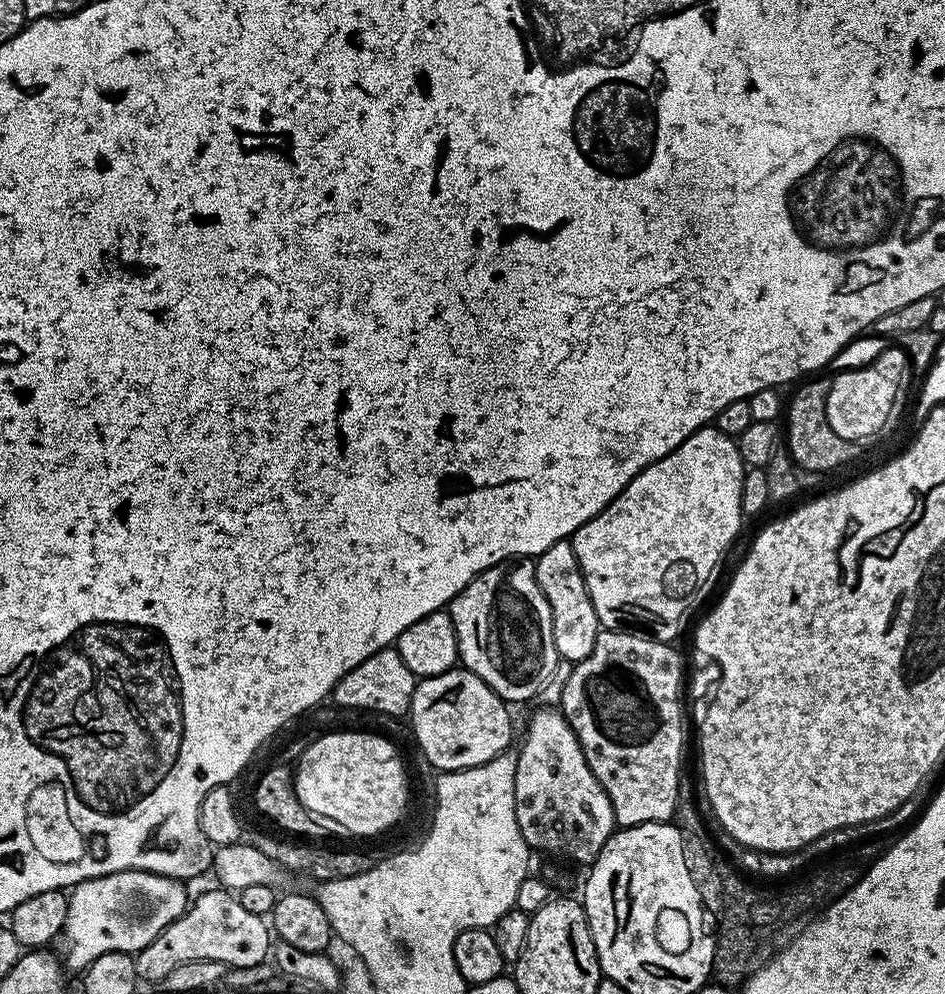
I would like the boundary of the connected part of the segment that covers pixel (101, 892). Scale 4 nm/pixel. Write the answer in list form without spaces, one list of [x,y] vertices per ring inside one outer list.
[[[127,868],[125,872],[99,876],[75,885],[68,898],[66,926],[58,940],[58,945],[60,944],[58,952],[62,957],[63,967],[69,973],[72,971],[80,974],[92,965],[94,958],[102,958],[102,954],[107,952],[135,954],[150,946],[150,942],[154,942],[158,934],[162,934],[179,916],[189,911],[188,892],[184,888],[187,887],[179,880],[162,874],[144,872],[140,868]]]

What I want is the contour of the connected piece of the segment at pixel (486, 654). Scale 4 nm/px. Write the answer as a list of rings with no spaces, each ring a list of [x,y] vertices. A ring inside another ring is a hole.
[[[513,558],[487,568],[452,599],[450,611],[458,638],[459,663],[468,671],[478,674],[478,678],[489,684],[504,701],[528,700],[538,695],[544,683],[555,674],[558,657],[552,633],[552,615],[536,581],[535,559]]]

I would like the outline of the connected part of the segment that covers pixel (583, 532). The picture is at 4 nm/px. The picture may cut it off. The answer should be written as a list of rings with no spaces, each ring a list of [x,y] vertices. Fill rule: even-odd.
[[[714,426],[700,428],[690,438],[686,438],[670,454],[666,454],[658,462],[646,466],[628,485],[619,492],[616,497],[606,505],[592,520],[587,520],[581,528],[572,533],[570,543],[574,554],[578,558],[580,573],[584,575],[584,585],[590,594],[590,602],[594,602],[596,617],[600,619],[601,629],[613,632],[635,632],[643,634],[653,640],[665,642],[675,641],[675,636],[684,628],[684,619],[692,608],[696,596],[704,592],[704,587],[712,580],[712,571],[720,564],[724,551],[732,544],[732,539],[740,532],[740,520],[742,521],[742,482],[746,465],[740,456],[740,451],[733,437],[722,434]]]

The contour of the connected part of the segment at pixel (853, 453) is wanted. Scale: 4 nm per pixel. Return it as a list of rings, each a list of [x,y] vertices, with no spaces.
[[[824,374],[805,379],[799,385],[801,388],[793,394],[792,400],[790,396],[786,404],[786,420],[788,416],[786,451],[792,457],[792,462],[796,467],[814,471],[817,474],[832,472],[835,468],[840,468],[843,464],[848,464],[860,456],[861,445],[855,440],[838,438],[838,434],[834,434],[826,418],[826,398],[830,394],[831,385],[831,379],[827,375],[824,377]]]

